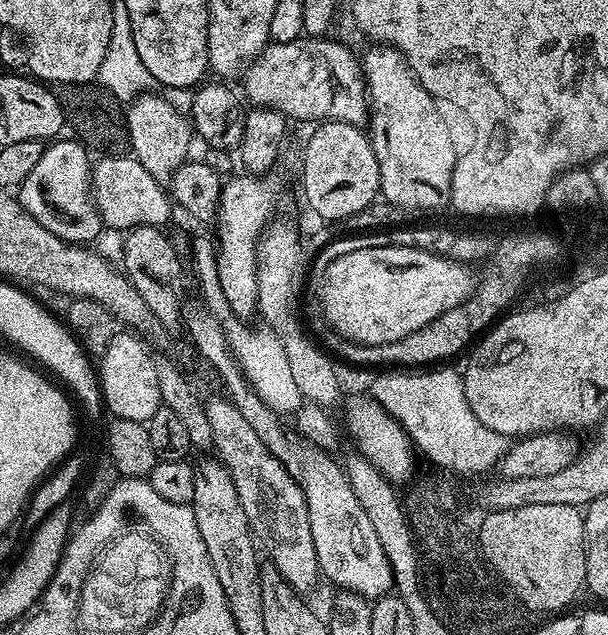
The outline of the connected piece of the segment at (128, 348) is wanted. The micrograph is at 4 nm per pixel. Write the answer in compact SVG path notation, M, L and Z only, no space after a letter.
M116 332L109 340L102 358L97 362L99 388L102 394L102 405L111 418L150 422L160 406L161 388L157 388L156 359L147 351L148 343L142 337L131 332Z

